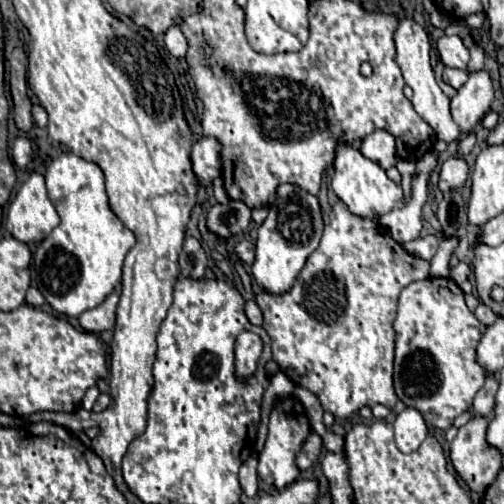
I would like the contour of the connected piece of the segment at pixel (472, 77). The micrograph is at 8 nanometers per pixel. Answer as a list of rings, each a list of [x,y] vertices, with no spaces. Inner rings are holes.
[[[484,69],[470,71],[468,81],[450,99],[450,111],[458,127],[464,133],[468,133],[488,113],[492,101],[494,101],[494,89],[488,71]]]

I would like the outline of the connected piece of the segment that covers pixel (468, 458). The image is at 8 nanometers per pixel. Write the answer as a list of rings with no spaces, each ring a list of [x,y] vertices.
[[[474,415],[450,443],[450,459],[470,489],[484,493],[502,467],[502,451],[486,441],[488,417]]]

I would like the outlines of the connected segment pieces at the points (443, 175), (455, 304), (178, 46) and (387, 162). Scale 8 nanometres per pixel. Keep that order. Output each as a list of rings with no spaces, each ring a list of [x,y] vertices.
[[[454,157],[442,163],[442,171],[440,171],[440,191],[448,191],[454,187],[462,187],[464,181],[468,177],[468,165],[462,157]]]
[[[422,279],[410,283],[400,293],[398,313],[394,319],[396,359],[394,359],[394,389],[396,395],[422,413],[424,421],[436,429],[452,427],[454,419],[472,407],[474,395],[486,381],[486,369],[476,361],[476,347],[482,339],[482,323],[468,311],[464,291],[452,279]]]
[[[172,25],[166,31],[166,49],[170,51],[170,55],[174,57],[184,57],[188,51],[188,41],[184,37],[184,33],[180,31],[178,25]]]
[[[378,129],[372,135],[364,137],[360,151],[362,151],[362,155],[366,155],[374,163],[378,163],[382,169],[390,169],[398,161],[396,137],[392,133],[388,133],[386,129]]]

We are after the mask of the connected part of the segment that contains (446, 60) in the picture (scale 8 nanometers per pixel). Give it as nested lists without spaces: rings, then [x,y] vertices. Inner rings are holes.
[[[458,35],[440,37],[436,47],[438,47],[440,59],[442,59],[442,63],[446,67],[456,67],[456,69],[464,69],[466,71],[470,53],[468,53],[468,47],[462,43],[462,39]]]

